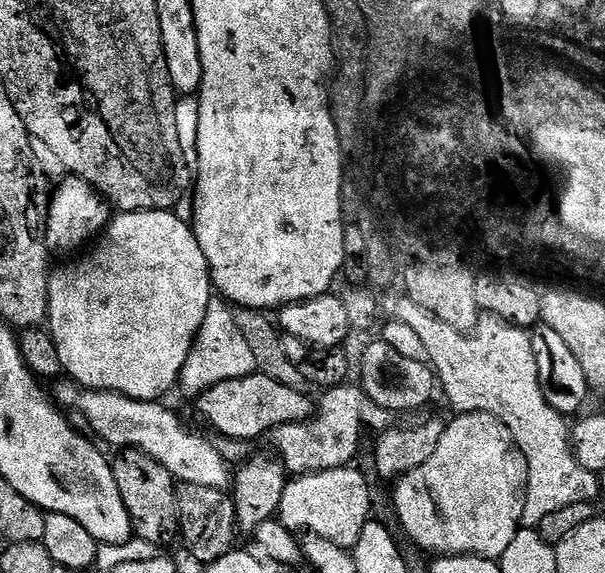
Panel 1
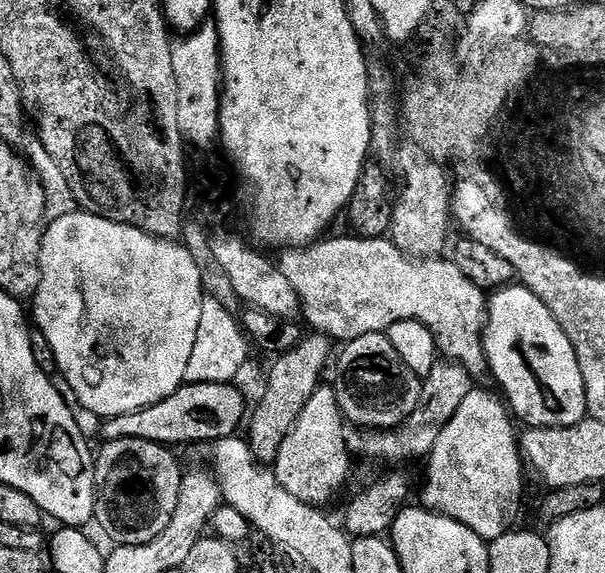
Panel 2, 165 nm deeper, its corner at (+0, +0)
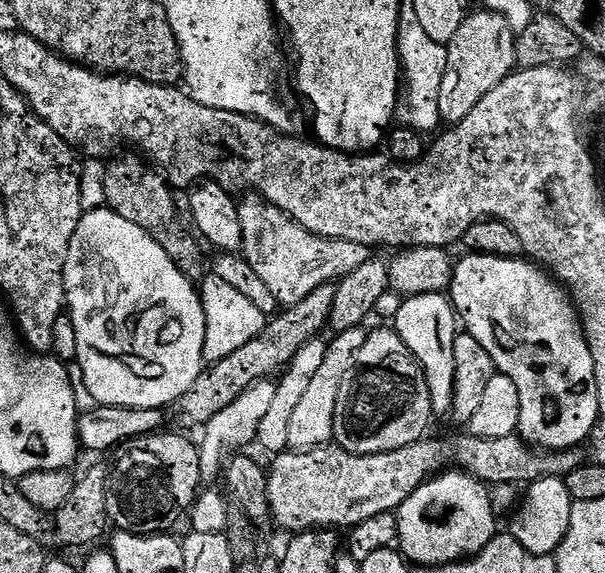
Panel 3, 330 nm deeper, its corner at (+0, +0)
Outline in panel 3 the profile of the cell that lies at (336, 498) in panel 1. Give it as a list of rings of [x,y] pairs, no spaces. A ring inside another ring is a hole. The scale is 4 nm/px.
[[[363,327],[351,328],[345,332],[335,333],[330,343],[324,349],[322,366],[314,373],[306,394],[302,394],[302,402],[294,409],[290,418],[290,442],[288,448],[292,450],[307,450],[309,448],[323,448],[332,440],[334,430],[334,406],[338,402],[338,390],[342,390],[344,375],[352,369],[362,350],[362,342],[366,342],[368,332]]]

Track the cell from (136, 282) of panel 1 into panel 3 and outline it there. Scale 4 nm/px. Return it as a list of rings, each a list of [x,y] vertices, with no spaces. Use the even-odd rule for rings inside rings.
[[[107,206],[96,208],[93,212],[85,211],[80,217],[78,226],[74,230],[74,238],[70,238],[70,250],[66,254],[64,267],[64,295],[66,297],[66,311],[72,315],[74,334],[78,334],[78,354],[75,363],[80,364],[80,376],[84,379],[84,388],[93,396],[97,405],[122,406],[123,408],[159,408],[161,410],[175,405],[177,400],[194,386],[194,378],[203,372],[204,343],[206,342],[206,314],[204,304],[200,301],[197,285],[176,268],[176,263],[168,259],[166,253],[161,252],[158,245],[152,243],[152,236],[142,230],[142,226],[134,226],[134,222],[126,222],[117,212]]]

